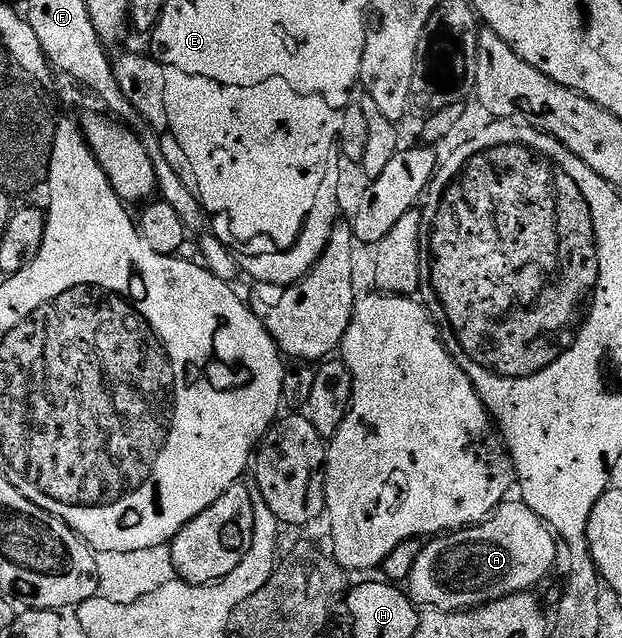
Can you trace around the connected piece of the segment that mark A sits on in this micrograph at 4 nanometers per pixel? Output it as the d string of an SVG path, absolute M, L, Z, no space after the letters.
M505 501L492 512L488 518L483 519L481 523L475 523L473 527L463 528L455 533L445 533L429 538L424 543L422 553L418 553L418 561L414 561L414 569L410 573L406 584L407 594L410 596L413 603L424 609L435 609L437 611L467 611L473 607L483 607L485 603L493 603L496 599L501 599L507 595L516 595L519 593L529 592L531 589L536 589L540 582L547 577L552 571L552 566L556 563L556 543L558 547L558 539L548 524L542 522L536 514L522 501Z

